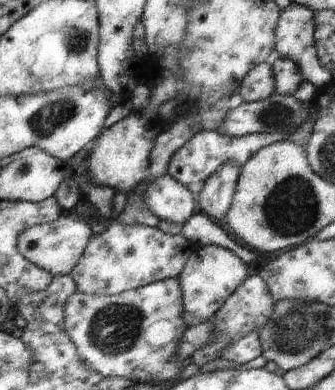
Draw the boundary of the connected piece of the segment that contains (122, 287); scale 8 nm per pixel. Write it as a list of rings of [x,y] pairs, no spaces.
[[[114,220],[108,227],[95,228],[86,250],[69,275],[77,292],[115,296],[159,280],[177,279],[191,254],[191,242],[183,234],[171,235],[157,226],[127,225]]]

